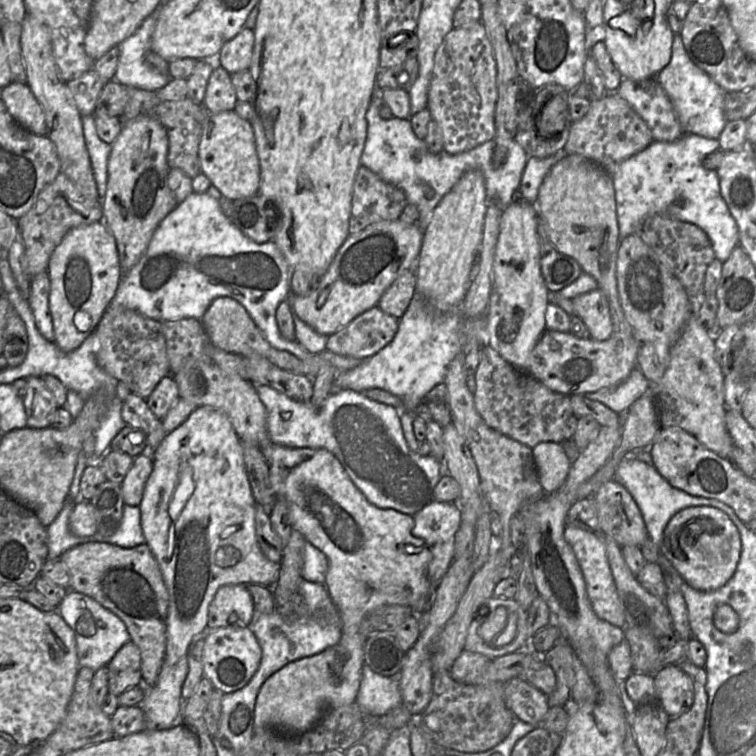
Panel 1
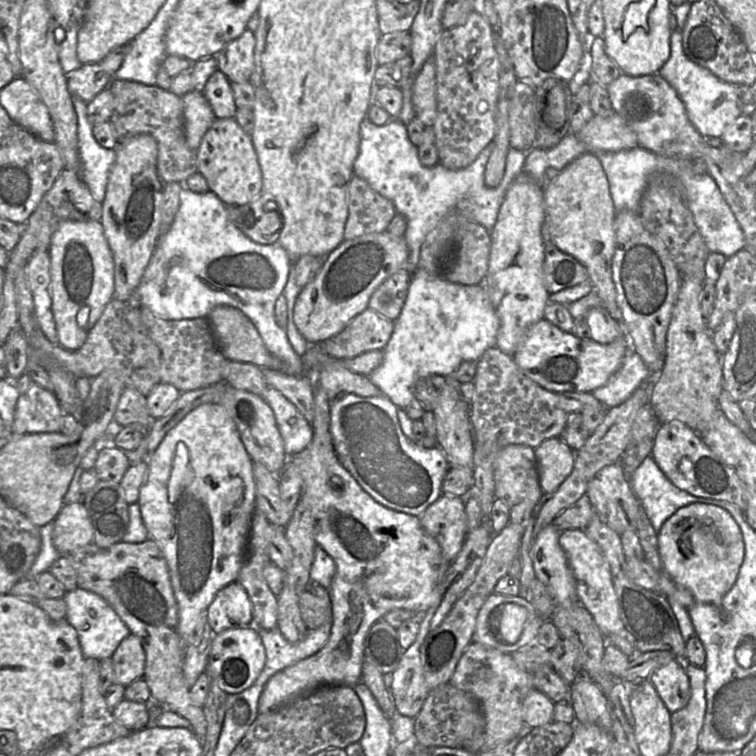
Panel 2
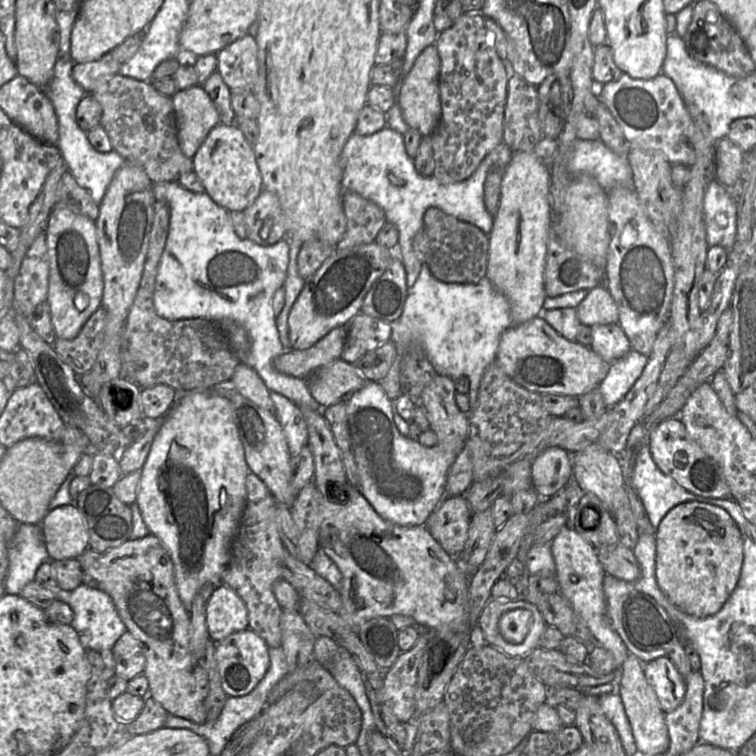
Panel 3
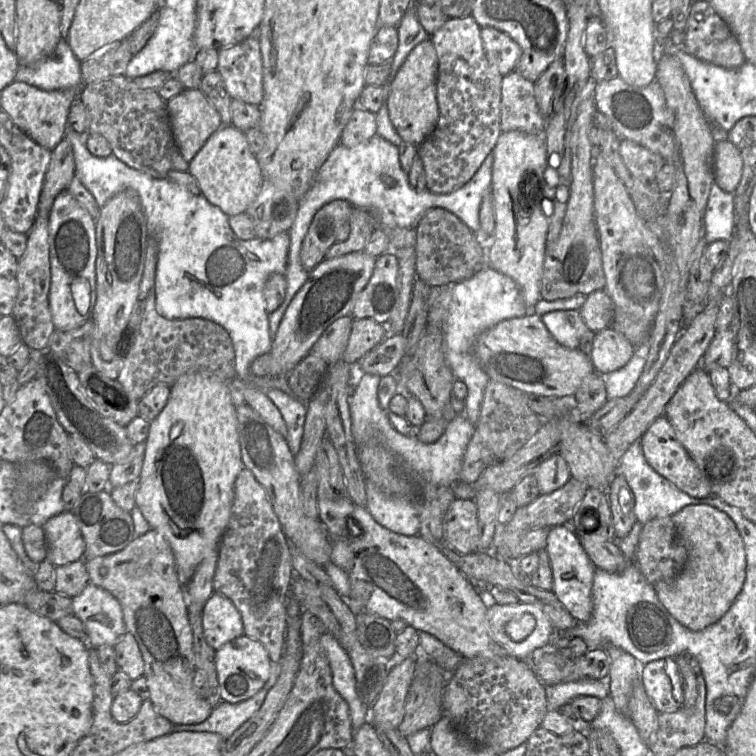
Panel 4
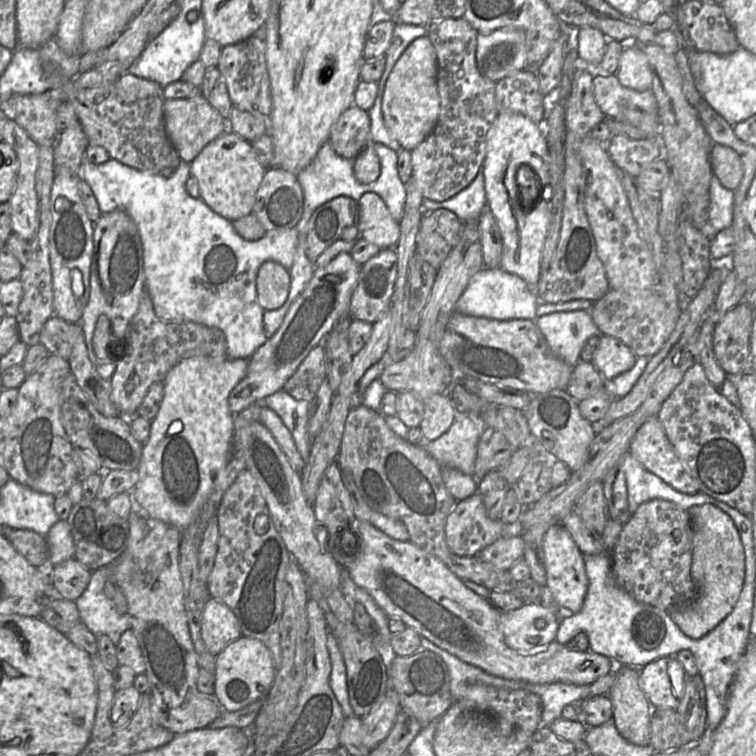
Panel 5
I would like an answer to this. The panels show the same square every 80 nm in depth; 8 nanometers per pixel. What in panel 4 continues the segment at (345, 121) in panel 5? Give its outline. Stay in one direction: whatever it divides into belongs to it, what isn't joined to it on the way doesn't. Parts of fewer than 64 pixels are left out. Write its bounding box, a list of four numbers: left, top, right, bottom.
[339,107,377,147]

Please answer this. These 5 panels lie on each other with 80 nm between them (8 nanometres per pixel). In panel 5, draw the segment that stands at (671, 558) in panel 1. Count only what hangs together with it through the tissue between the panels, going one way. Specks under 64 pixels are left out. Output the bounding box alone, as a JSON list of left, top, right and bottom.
[669,504,745,639]

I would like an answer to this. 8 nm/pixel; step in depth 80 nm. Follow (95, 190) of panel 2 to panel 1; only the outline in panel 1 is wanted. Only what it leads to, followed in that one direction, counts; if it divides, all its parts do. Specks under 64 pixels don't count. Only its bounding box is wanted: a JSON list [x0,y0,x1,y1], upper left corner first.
[82,115,112,200]

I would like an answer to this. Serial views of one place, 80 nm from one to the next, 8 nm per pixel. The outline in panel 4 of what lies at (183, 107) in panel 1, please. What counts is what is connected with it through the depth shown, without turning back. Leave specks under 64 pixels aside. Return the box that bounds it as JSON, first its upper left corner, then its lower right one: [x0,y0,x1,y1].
[77,75,189,179]

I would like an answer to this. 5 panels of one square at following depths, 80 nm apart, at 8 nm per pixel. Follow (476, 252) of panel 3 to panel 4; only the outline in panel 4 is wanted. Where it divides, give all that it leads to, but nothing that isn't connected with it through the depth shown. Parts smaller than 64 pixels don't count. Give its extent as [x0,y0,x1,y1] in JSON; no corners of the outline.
[415,207,488,287]

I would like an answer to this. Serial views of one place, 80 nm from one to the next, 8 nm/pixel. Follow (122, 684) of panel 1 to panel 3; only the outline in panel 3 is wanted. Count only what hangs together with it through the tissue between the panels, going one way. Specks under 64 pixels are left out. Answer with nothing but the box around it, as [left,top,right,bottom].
[112,631,145,681]

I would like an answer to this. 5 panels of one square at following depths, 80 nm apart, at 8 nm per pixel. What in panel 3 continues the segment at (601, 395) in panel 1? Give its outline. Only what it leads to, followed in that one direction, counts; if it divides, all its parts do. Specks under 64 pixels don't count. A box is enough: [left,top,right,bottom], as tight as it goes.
[598,349,648,408]

